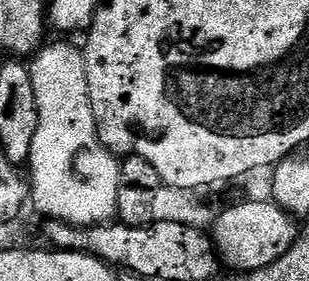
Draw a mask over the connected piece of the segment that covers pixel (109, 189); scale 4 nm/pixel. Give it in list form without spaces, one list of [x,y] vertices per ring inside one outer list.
[[[46,43],[29,64],[32,85],[35,87],[36,106],[39,110],[39,126],[36,127],[34,141],[27,170],[30,181],[32,207],[42,212],[42,217],[62,220],[79,228],[94,224],[107,224],[116,217],[119,198],[119,174],[121,165],[118,157],[108,152],[97,133],[95,114],[91,110],[91,98],[87,90],[87,66],[85,53],[73,44]]]

